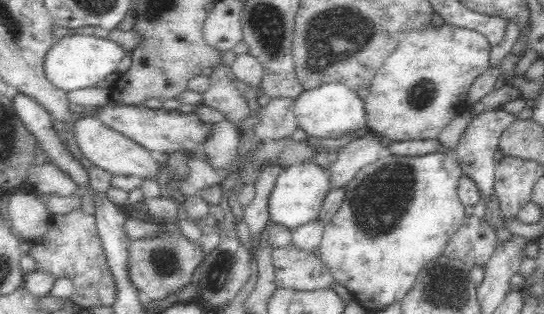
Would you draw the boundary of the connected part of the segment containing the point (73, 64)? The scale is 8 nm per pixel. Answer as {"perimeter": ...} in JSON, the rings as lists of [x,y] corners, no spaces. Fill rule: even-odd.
{"perimeter":[[[66,35],[56,40],[49,48],[44,61],[44,72],[55,88],[61,89],[63,92],[95,87],[104,84],[107,75],[116,72],[119,62],[125,55],[125,49],[111,41],[106,35]]]}

